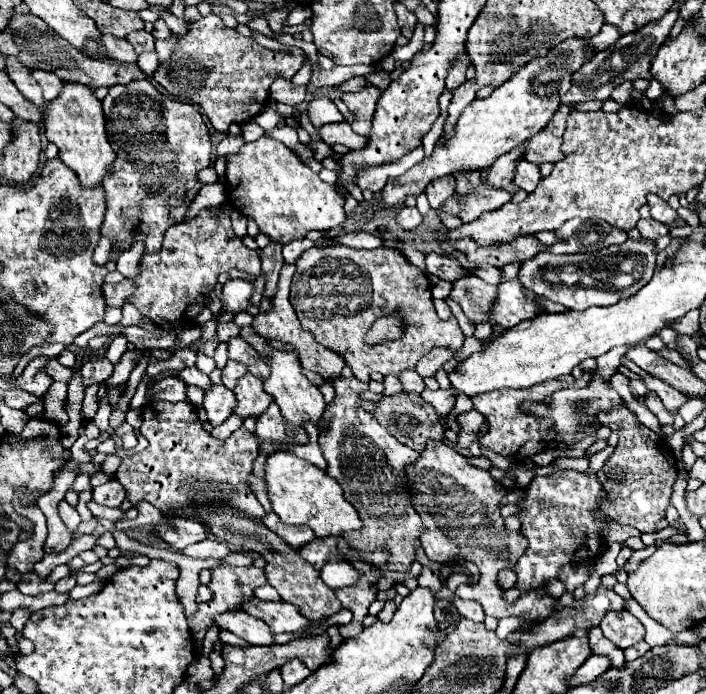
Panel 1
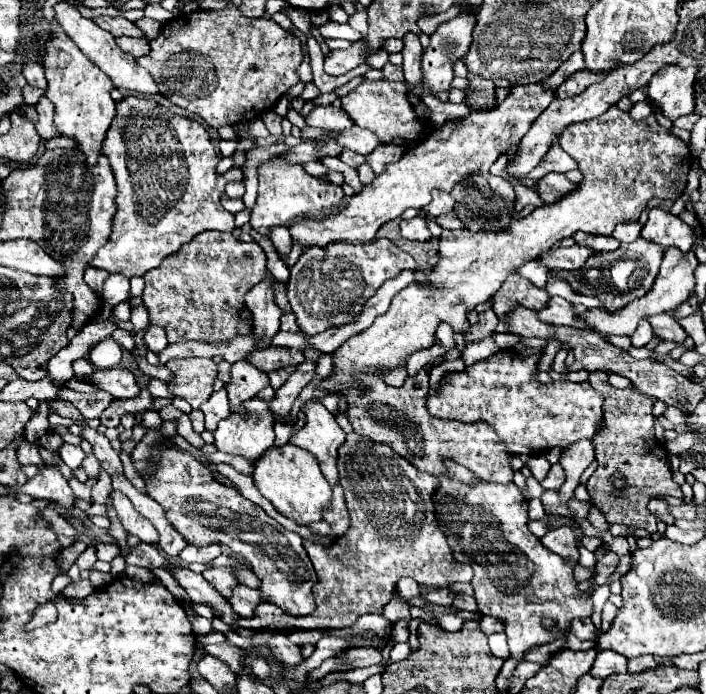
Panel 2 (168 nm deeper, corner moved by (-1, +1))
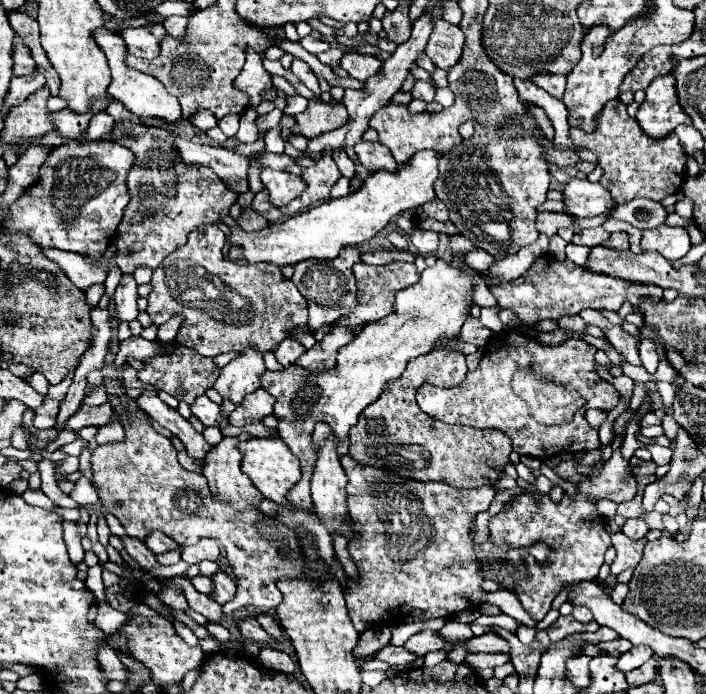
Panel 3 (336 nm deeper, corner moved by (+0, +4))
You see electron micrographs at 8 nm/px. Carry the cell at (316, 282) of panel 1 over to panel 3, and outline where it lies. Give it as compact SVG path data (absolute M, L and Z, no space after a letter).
M344 247L336 259L328 259L320 263L308 259L304 263L294 265L292 281L308 301L308 327L312 331L318 331L322 325L334 325L340 317L348 315L348 311L356 309L358 285L356 285L356 277L352 275L352 265L362 261L360 255L362 253L358 247Z

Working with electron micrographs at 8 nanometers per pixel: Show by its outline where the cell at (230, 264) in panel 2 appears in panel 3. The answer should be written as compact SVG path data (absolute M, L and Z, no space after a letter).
M216 225L200 227L188 235L188 243L172 255L168 255L152 273L152 293L148 295L148 315L156 325L166 323L168 319L182 315L184 325L178 329L176 343L198 351L200 355L216 357L226 351L242 351L248 345L258 347L260 351L272 351L276 343L290 335L290 329L296 325L306 325L308 309L306 299L300 295L296 285L286 279L280 267L272 263L254 263L254 265L234 265L222 257L224 233Z

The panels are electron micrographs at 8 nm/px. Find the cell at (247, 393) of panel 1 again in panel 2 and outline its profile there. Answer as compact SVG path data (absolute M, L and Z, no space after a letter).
M261 398L245 402L245 408L249 408L247 420L239 414L231 414L227 420L221 420L215 430L215 446L221 452L241 456L253 464L267 448L273 446L275 418Z

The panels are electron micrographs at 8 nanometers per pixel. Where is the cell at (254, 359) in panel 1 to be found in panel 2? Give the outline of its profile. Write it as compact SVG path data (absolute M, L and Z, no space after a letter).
M271 346L267 350L257 350L251 354L251 364L263 372L271 372L285 366L297 366L301 362L305 362L305 356L301 350L295 350L295 348Z

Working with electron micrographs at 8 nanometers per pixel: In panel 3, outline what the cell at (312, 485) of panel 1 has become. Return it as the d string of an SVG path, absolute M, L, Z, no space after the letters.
M254 437L250 441L244 441L240 445L240 449L244 451L244 459L242 459L242 471L252 479L254 487L266 497L272 499L284 507L292 507L292 503L286 499L286 493L296 485L296 481L300 479L300 463L296 459L296 455L286 447L286 443L280 437Z

